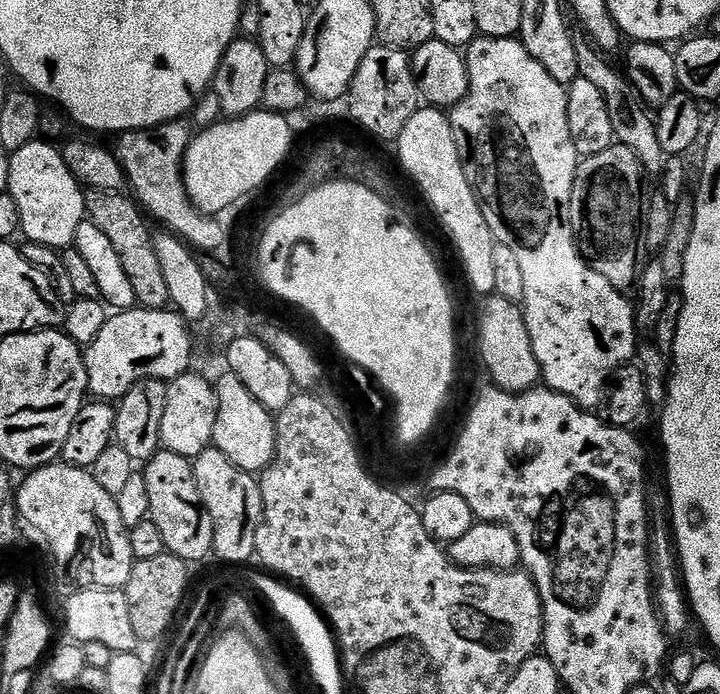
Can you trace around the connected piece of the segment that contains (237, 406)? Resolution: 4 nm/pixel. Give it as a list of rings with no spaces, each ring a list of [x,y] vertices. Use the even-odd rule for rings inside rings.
[[[225,371],[223,375],[214,380],[218,418],[214,422],[213,445],[243,472],[263,473],[276,458],[276,416],[261,406],[258,398],[254,398],[254,394],[242,386],[235,374]]]

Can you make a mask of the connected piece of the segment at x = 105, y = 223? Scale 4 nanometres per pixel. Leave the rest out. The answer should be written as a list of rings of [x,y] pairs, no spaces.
[[[89,191],[86,196],[86,216],[87,219],[94,222],[94,226],[98,226],[98,230],[102,230],[102,234],[106,234],[106,238],[110,238],[114,250],[118,250],[118,258],[122,258],[122,270],[126,270],[126,278],[130,278],[130,287],[134,290],[134,298],[137,305],[142,308],[168,308],[170,304],[170,289],[166,286],[166,278],[162,274],[162,262],[158,262],[158,254],[156,253],[156,236],[150,223],[149,217],[142,211],[140,204],[135,199],[129,198],[127,195],[119,192],[97,192]]]

